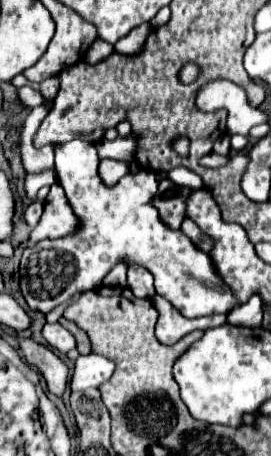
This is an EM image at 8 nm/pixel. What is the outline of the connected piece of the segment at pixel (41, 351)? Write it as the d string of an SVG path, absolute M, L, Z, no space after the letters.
M20 339L20 347L24 351L26 361L30 365L38 367L38 371L44 375L50 393L60 397L64 393L64 389L68 385L68 377L70 377L66 363L58 355L54 355L48 347L34 343L32 339Z

